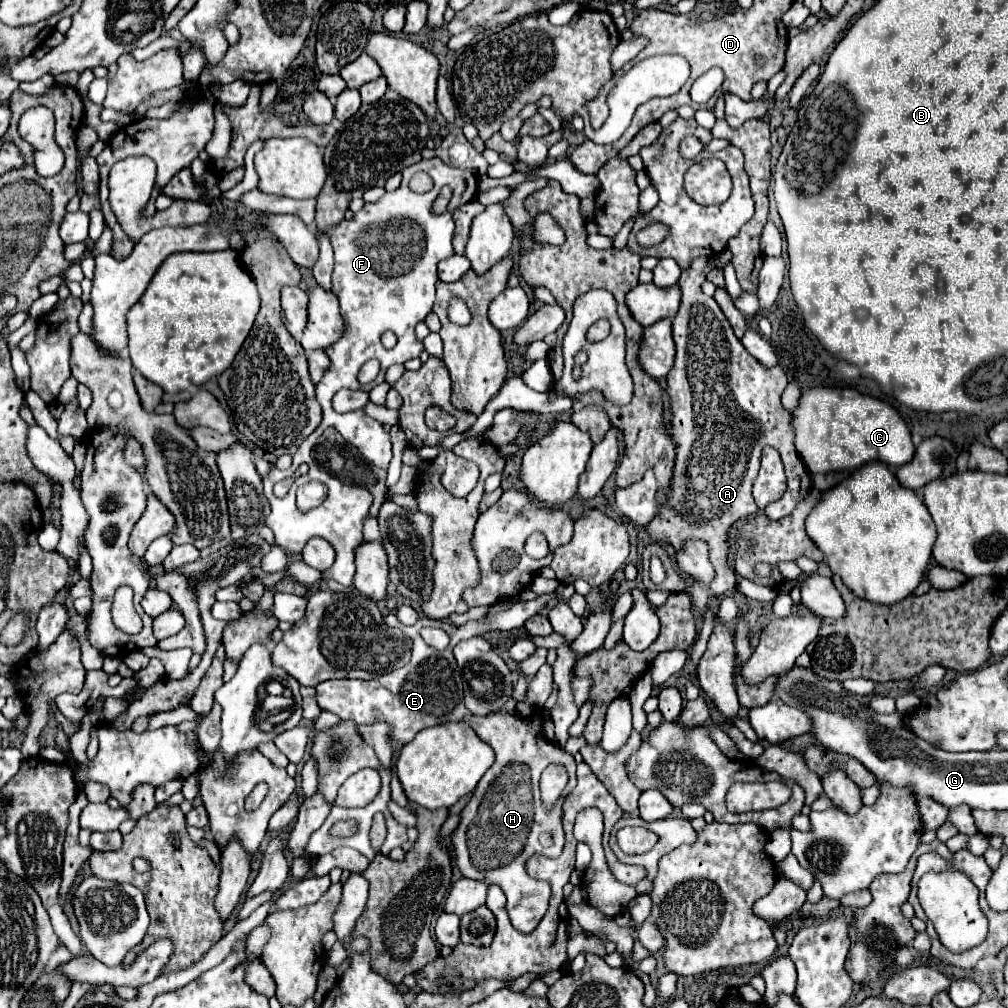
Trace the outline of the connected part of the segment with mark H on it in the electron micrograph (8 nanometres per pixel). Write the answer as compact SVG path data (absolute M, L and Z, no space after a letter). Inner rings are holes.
M520 676L514 686L514 696L504 710L486 718L470 718L470 726L486 744L492 746L496 760L478 782L476 792L462 810L462 820L452 836L462 876L484 884L498 884L506 894L506 910L512 925L525 934L538 926L550 900L550 884L530 878L526 872L526 862L534 854L558 858L562 852L563 797L576 786L576 762L564 748L542 738L542 722L534 722L538 710L526 702L526 686L528 680ZM548 764L566 766L570 776L561 800L555 803L550 814L542 808L538 788L540 774Z

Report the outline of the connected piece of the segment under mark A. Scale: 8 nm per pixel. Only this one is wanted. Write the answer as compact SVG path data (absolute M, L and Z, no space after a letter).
M696 258L690 270L684 270L678 280L678 286L682 290L682 300L680 300L680 310L676 318L672 318L676 358L674 358L674 368L666 376L666 382L668 382L666 390L670 396L670 414L672 414L670 438L676 444L676 462L674 462L674 472L672 472L666 504L658 506L658 514L646 526L646 532L652 540L660 544L670 544L676 550L678 546L682 546L682 542L686 542L686 538L698 538L708 542L710 562L716 568L716 578L714 578L714 584L710 586L698 586L698 582L692 584L690 588L692 610L698 614L704 614L710 594L724 594L736 588L736 574L732 572L732 566L728 564L728 534L734 522L738 522L744 516L756 514L756 502L752 498L752 482L758 474L758 460L764 446L772 446L782 454L782 462L788 476L788 490L781 499L766 507L766 516L774 521L788 516L796 508L796 504L804 498L804 494L810 492L812 488L806 466L802 464L794 446L792 414L780 402L780 396L788 384L788 378L780 366L766 368L752 354L748 354L742 342L734 336L732 326L722 314L716 300L702 292L700 286L706 280L706 272L710 268L714 268L714 260Z

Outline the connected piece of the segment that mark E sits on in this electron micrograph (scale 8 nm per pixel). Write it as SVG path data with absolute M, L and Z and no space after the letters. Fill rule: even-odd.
M544 594L544 596L538 596L530 602L516 602L510 610L496 614L492 624L476 620L476 622L468 622L464 626L454 626L448 620L432 620L432 618L422 616L414 626L404 626L398 622L398 618L394 614L388 614L384 618L384 622L388 626L400 628L406 636L412 638L412 642L414 642L412 662L408 662L406 666L402 666L398 670L392 670L390 674L376 676L372 680L326 680L326 682L316 686L318 706L322 710L336 714L342 720L350 718L358 724L372 724L376 720L390 722L394 726L392 738L400 740L402 744L410 742L420 730L424 730L428 726L436 726L436 724L444 724L444 722L458 722L466 716L466 708L462 702L462 674L458 674L458 664L456 664L456 658L452 654L452 648L460 640L468 640L472 636L478 636L478 634L484 634L490 630L522 628L528 618L538 614L552 600L556 600L556 594ZM424 626L442 628L450 636L450 644L444 652L434 650L432 646L428 646L422 640L420 628L424 628Z

